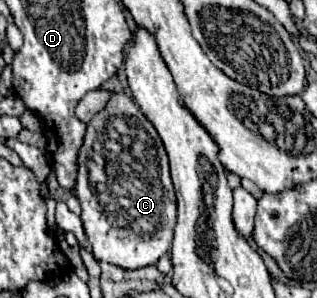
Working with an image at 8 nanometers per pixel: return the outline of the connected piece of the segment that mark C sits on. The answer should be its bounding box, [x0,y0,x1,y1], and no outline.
[75,92,177,268]

